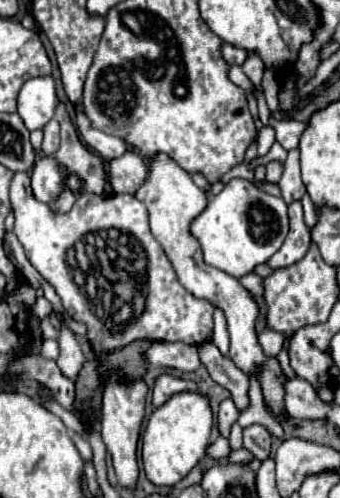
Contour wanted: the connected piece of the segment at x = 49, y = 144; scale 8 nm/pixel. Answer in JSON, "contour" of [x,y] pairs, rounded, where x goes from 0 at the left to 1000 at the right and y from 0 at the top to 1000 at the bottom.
{"contour":[[[153,239],[135,255],[129,255],[129,287],[124,287],[124,303],[135,311],[153,311],[176,291],[176,255],[171,243]]]}

